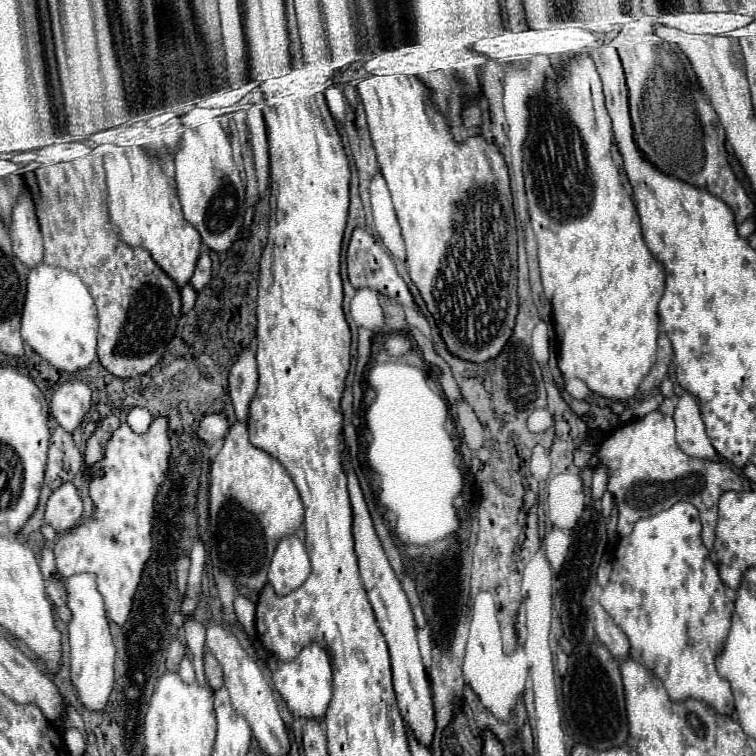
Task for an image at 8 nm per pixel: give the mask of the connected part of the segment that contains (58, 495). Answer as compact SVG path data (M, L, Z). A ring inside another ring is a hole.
M64 483L54 491L46 503L44 521L56 531L64 533L70 527L76 527L82 517L82 499L74 487L74 483Z

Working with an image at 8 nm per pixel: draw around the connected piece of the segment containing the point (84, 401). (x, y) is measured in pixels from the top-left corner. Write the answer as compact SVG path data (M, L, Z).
M80 381L62 383L50 401L50 411L54 419L68 433L74 433L82 425L90 407L92 407L92 391L88 385Z

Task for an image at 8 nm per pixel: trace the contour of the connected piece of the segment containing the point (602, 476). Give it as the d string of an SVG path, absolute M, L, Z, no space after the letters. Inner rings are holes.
M598 467L594 471L594 479L592 479L592 497L594 499L600 499L604 495L604 491L606 491L606 473L608 471L604 467Z

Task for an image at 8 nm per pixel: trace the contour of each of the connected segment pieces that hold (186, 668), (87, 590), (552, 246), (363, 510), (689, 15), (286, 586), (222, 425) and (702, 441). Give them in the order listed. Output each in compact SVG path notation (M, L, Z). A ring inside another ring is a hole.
M186 655L178 667L178 675L182 677L184 683L196 683L196 677L194 677L194 667L192 667L192 659L190 655Z
M78 573L78 575L66 577L62 579L62 583L66 587L66 605L72 613L72 619L68 623L70 677L84 707L90 711L100 711L104 709L114 687L114 659L116 659L116 647L112 643L110 621L106 619L104 599L98 591L94 575L90 573Z
M582 53L576 59L572 59L566 67L566 75L558 77L554 83L546 83L542 91L530 101L530 131L524 141L524 179L526 179L526 197L528 197L528 211L532 219L532 229L538 241L538 263L540 263L540 279L544 287L544 295L550 299L552 306L553 328L558 334L559 352L558 369L562 371L564 379L582 379L592 393L598 393L606 399L623 402L630 399L636 391L642 379L648 375L656 361L656 339L658 339L658 301L664 293L664 269L662 265L652 257L650 249L644 243L642 229L640 229L640 217L636 213L636 207L630 197L626 197L626 191L620 183L618 169L612 163L610 157L610 145L612 145L612 123L604 105L604 93L602 93L602 81L594 67L594 61L590 53Z
M348 473L348 491L350 491L350 501L354 509L354 541L356 541L356 555L358 555L358 565L360 565L360 575L364 581L364 589L368 593L370 605L376 613L378 627L382 635L386 637L388 649L390 649L390 661L392 661L392 683L394 691L398 697L398 709L404 717L404 721L414 729L416 739L424 745L430 747L432 735L434 735L434 707L432 707L432 693L430 693L430 683L428 675L420 657L418 641L416 641L416 623L412 615L412 607L406 599L406 593L394 573L394 569L388 563L388 557L380 545L380 539L374 531L366 501L362 497L362 489L358 485L358 479L354 473Z
M674 11L662 13L658 23L676 27L684 33L700 33L700 35L726 35L738 27L744 27L752 21L748 15L738 13L708 13L708 11Z
M296 535L282 537L268 569L268 581L278 595L288 595L298 589L310 575L310 559Z
M210 413L202 419L200 423L200 429L198 429L198 435L206 441L206 443L214 443L218 439L222 439L228 431L230 423L226 419L224 413Z
M684 393L678 399L676 411L674 411L674 423L676 423L678 447L686 455L698 457L698 459L720 461L716 449L712 447L710 439L706 437L706 429L704 429L702 417L700 417L698 403L690 393Z

